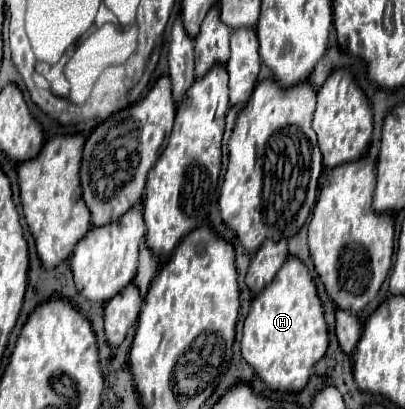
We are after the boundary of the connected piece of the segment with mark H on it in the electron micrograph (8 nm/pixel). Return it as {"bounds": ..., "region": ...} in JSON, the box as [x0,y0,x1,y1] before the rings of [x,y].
{"bounds":[243,257,329,391],"region":[[[289,257],[273,283],[251,303],[243,325],[243,359],[273,391],[301,391],[307,385],[313,365],[325,355],[329,345],[327,323],[309,269],[297,257]]]}

